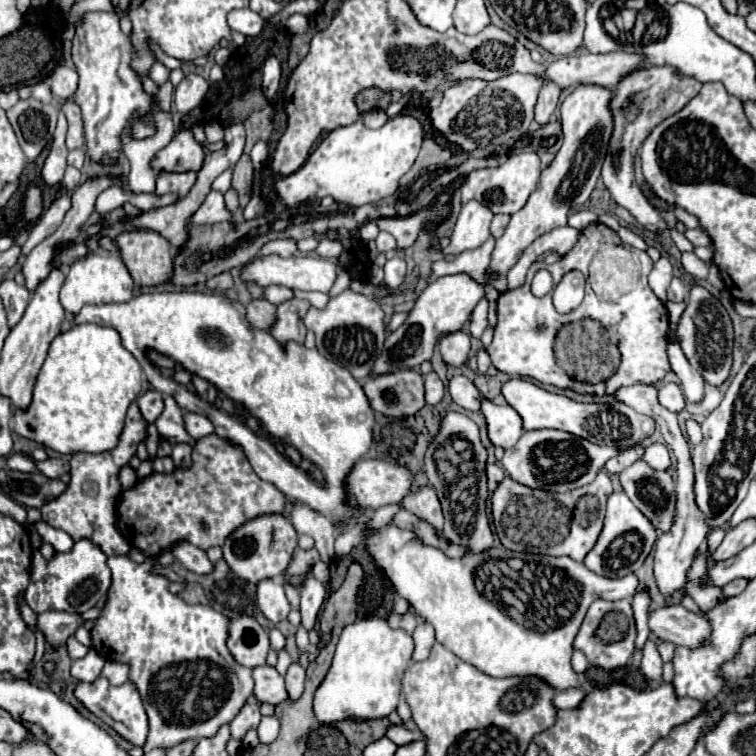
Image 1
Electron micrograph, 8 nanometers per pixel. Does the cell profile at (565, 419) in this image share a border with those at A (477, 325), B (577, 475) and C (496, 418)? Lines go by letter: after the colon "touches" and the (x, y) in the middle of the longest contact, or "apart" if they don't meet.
A: apart
B: touches (576, 436)
C: touches (517, 413)

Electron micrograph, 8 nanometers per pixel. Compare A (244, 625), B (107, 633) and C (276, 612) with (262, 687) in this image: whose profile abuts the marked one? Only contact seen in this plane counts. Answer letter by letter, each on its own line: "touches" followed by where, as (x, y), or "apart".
A: touches (259, 665)
B: touches (253, 684)
C: apart

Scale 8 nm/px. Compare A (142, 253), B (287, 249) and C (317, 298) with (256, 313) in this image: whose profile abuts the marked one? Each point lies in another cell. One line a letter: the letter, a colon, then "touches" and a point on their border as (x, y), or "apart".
A: apart
B: apart
C: apart

